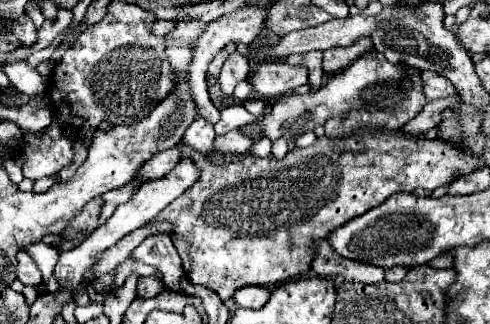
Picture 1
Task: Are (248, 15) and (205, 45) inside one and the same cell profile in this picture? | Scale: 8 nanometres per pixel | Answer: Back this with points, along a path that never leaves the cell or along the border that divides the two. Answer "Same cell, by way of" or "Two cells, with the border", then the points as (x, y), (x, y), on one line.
Same cell, by way of (236, 18), (205, 46)

